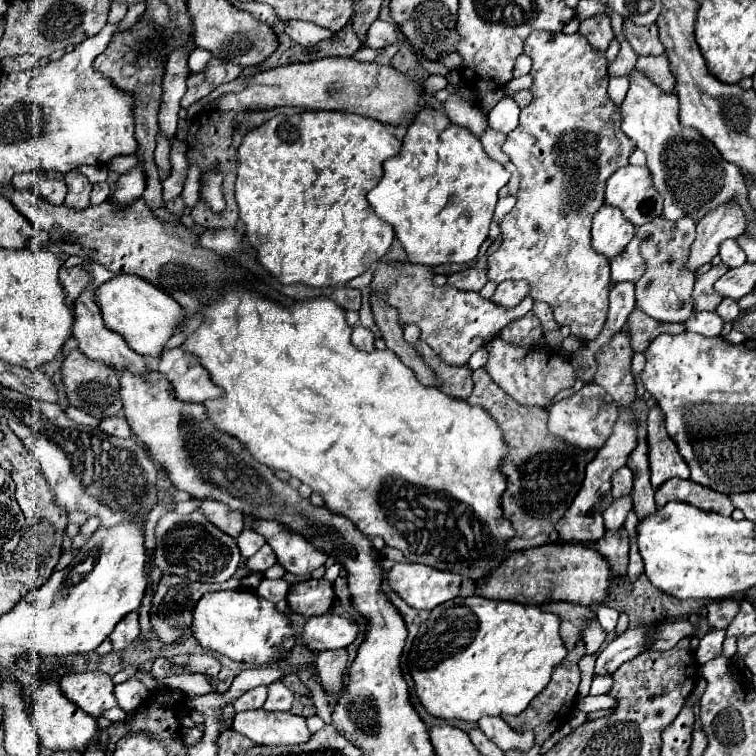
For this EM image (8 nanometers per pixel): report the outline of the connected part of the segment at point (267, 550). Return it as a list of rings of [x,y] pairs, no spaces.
[[[265,544],[265,546],[261,546],[261,548],[257,550],[257,554],[253,554],[251,558],[245,560],[245,566],[247,566],[247,570],[265,572],[265,570],[271,568],[275,562],[277,562],[277,560],[275,560],[275,554],[273,554],[271,546]]]

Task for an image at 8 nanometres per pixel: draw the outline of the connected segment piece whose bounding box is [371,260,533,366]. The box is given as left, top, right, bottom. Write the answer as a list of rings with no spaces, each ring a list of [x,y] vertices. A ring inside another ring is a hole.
[[[381,260],[375,268],[375,272],[373,272],[371,292],[383,294],[385,302],[399,312],[399,326],[415,324],[421,330],[421,340],[427,342],[437,352],[437,356],[443,362],[447,362],[449,366],[465,366],[473,352],[477,352],[485,342],[489,342],[489,338],[495,338],[503,326],[525,316],[533,306],[533,298],[525,296],[515,308],[505,310],[501,306],[495,306],[491,300],[481,298],[477,292],[463,292],[463,290],[457,290],[449,284],[439,288],[439,286],[433,284],[433,278],[435,278],[435,272],[429,266],[413,266],[413,264],[407,264],[407,262],[389,262],[387,264],[387,262]]]

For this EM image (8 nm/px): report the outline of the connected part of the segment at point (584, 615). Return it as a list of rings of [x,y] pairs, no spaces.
[[[553,602],[545,610],[555,612],[561,618],[561,640],[567,650],[575,648],[583,640],[587,654],[593,654],[601,648],[607,638],[607,632],[601,628],[597,614],[589,606],[577,606],[571,602]]]

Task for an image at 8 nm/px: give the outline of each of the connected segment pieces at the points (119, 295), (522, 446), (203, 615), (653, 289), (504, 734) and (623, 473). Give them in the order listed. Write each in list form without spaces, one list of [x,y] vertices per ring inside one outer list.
[[[117,274],[115,278],[97,286],[95,298],[105,326],[113,332],[119,332],[131,350],[147,358],[161,356],[161,348],[171,338],[175,326],[185,318],[185,310],[167,292],[151,282],[145,282],[141,276]]]
[[[485,368],[473,372],[473,394],[467,404],[481,406],[493,416],[503,432],[503,440],[509,446],[509,454],[501,464],[501,472],[507,478],[507,490],[501,496],[503,516],[509,518],[515,536],[507,540],[507,550],[517,552],[525,548],[535,548],[547,542],[557,542],[559,534],[555,524],[561,520],[565,510],[571,506],[575,494],[585,478],[585,466],[595,456],[593,450],[577,450],[547,432],[547,410],[537,406],[523,406],[515,402],[507,392],[503,392],[485,374]]]
[[[225,590],[201,596],[193,606],[191,634],[205,650],[225,654],[231,660],[249,664],[281,660],[295,646],[295,634],[287,616],[277,612],[273,602],[265,602],[249,590]]]
[[[661,216],[645,226],[639,226],[637,236],[641,238],[641,256],[647,264],[647,272],[635,284],[637,306],[659,322],[687,322],[687,318],[693,314],[691,290],[695,274],[685,270],[685,258],[695,238],[695,222],[691,218],[669,222]]]
[[[485,716],[477,722],[477,726],[501,750],[529,750],[529,746],[533,746],[533,734],[513,732],[501,716]]]
[[[629,468],[617,470],[613,476],[613,498],[619,500],[623,496],[629,496],[633,490],[633,472]]]

